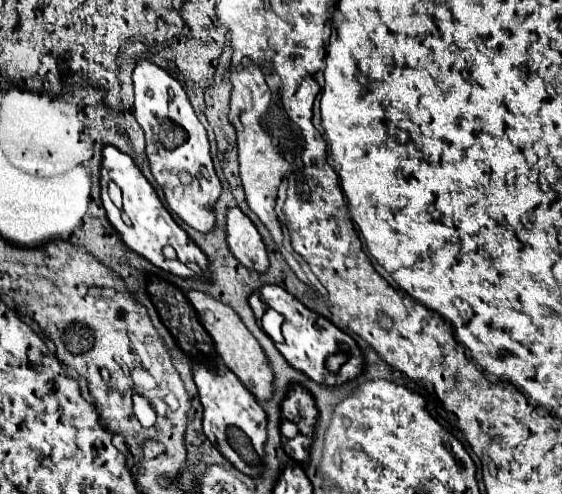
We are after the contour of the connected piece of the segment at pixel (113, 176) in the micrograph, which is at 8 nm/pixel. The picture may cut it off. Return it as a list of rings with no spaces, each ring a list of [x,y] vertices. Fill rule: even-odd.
[[[105,146],[103,148],[103,164],[101,164],[101,200],[103,206],[107,210],[107,218],[113,224],[113,228],[117,228],[117,234],[121,236],[121,240],[135,250],[137,254],[141,254],[143,258],[147,258],[151,264],[163,268],[165,272],[177,274],[181,278],[195,278],[195,272],[189,268],[191,262],[195,262],[201,270],[207,270],[207,258],[205,254],[191,242],[191,238],[185,234],[185,230],[173,220],[173,216],[167,212],[167,208],[161,204],[157,192],[153,190],[153,186],[145,180],[145,176],[141,174],[141,170],[135,166],[133,158],[125,152],[121,152],[115,146]],[[107,180],[113,180],[121,192],[123,192],[123,206],[117,208],[109,194],[107,194]],[[163,246],[171,246],[175,250],[175,258],[165,258],[161,254]]]

